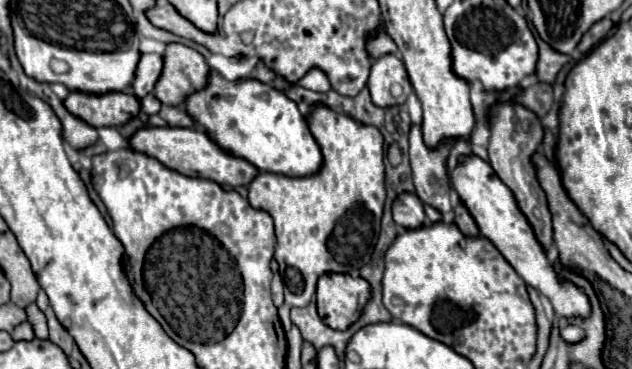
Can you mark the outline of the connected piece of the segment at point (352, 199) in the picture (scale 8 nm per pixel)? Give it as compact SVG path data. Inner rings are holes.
M318 105L312 117L308 119L310 131L318 141L324 167L310 177L286 177L276 173L260 173L248 185L248 201L252 207L258 207L274 219L276 227L276 253L274 259L280 265L280 275L286 285L284 304L278 308L278 316L285 332L292 327L290 310L292 307L306 307L316 295L316 283L324 273L350 273L356 275L362 265L372 257L374 245L380 233L380 219L386 201L386 183L384 183L384 147L382 133L370 125L356 125L348 115L338 115L332 109Z

